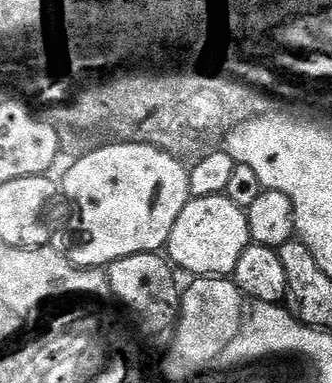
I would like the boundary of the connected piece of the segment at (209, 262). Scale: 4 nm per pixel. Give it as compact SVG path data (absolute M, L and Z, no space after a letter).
M218 194L191 197L186 202L184 209L180 209L180 217L176 217L176 225L172 225L164 251L171 264L179 272L187 271L190 277L230 277L251 243L244 208L234 204L226 194Z

